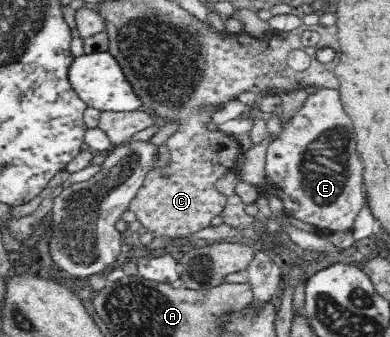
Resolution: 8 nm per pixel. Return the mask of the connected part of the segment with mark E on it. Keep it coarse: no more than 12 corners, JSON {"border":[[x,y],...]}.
{"border":[[310,90],[268,145],[286,214],[352,230],[362,163],[340,92]]}

